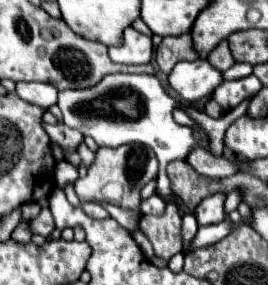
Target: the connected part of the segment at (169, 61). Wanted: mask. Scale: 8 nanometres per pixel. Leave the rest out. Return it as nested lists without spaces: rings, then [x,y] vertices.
[[[189,33],[179,37],[163,37],[155,53],[157,65],[165,75],[169,75],[179,61],[193,61],[197,57],[199,55],[193,51],[193,39],[189,39]]]

